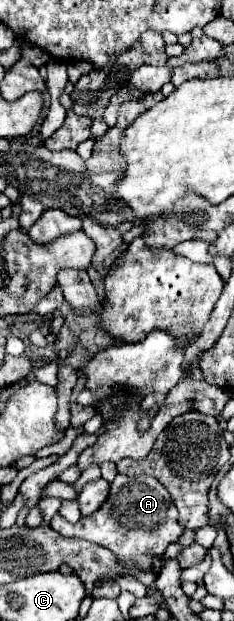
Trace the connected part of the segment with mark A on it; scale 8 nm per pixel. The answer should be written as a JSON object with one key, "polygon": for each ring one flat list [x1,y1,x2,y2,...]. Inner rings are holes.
{"polygon":[[116,475,116,479,110,483,108,499,98,511,88,517,82,517,76,525,68,523,62,515,54,515,50,527,66,537,98,543,110,549,118,559,132,561,144,569,152,565,154,555,162,555,166,547,178,541,184,533,182,525,178,525,178,509,174,509,170,493,162,483,158,483,150,475]]}

